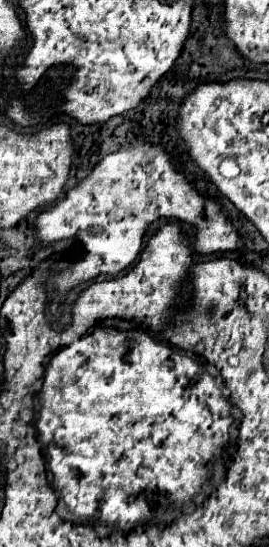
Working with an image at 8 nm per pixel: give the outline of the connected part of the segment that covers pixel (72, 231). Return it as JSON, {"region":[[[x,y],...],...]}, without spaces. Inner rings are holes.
{"region":[[[144,143],[132,145],[106,155],[84,181],[80,181],[62,201],[56,203],[56,207],[50,207],[38,215],[36,229],[42,243],[80,237],[86,247],[84,261],[80,261],[72,273],[64,271],[56,279],[58,293],[62,295],[66,289],[100,273],[116,275],[126,269],[140,253],[142,235],[148,229],[148,223],[158,217],[177,219],[196,227],[193,249],[198,255],[225,253],[240,247],[240,241],[236,241],[236,229],[228,223],[228,217],[220,211],[220,205],[212,199],[204,199],[188,183],[188,179],[176,171],[174,163],[160,147]],[[90,233],[92,241],[84,241],[82,237]]]}

